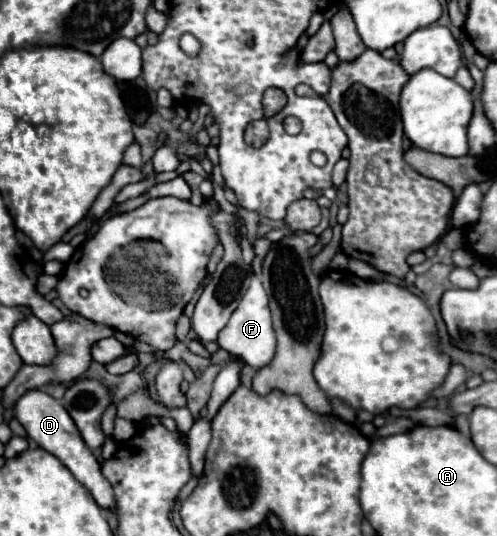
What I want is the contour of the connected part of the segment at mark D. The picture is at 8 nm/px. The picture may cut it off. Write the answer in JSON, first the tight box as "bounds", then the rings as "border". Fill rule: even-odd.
{"bounds":[16,390,116,510],"border":[[[28,390],[26,394],[22,394],[16,402],[16,418],[18,422],[24,426],[24,430],[28,432],[28,436],[46,452],[54,454],[72,474],[74,478],[92,494],[92,498],[96,500],[96,504],[100,508],[110,508],[116,510],[116,500],[114,500],[114,492],[110,482],[102,476],[100,472],[100,464],[94,458],[94,454],[88,450],[88,446],[84,444],[84,440],[80,438],[80,432],[76,428],[76,424],[72,422],[70,414],[64,410],[64,406],[54,400],[52,396],[48,396],[42,390]]]}

